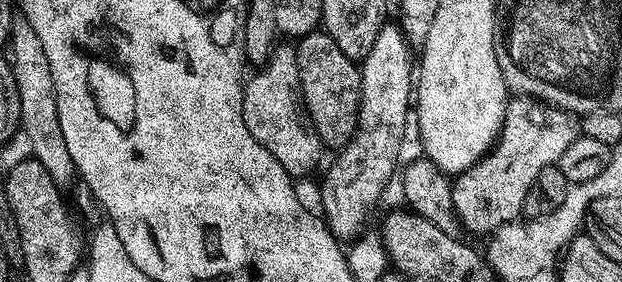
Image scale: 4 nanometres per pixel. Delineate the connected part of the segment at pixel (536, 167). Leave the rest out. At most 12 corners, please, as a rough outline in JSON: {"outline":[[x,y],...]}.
{"outline":[[510,98],[493,146],[452,180],[460,224],[520,220],[578,137],[570,112]]}

